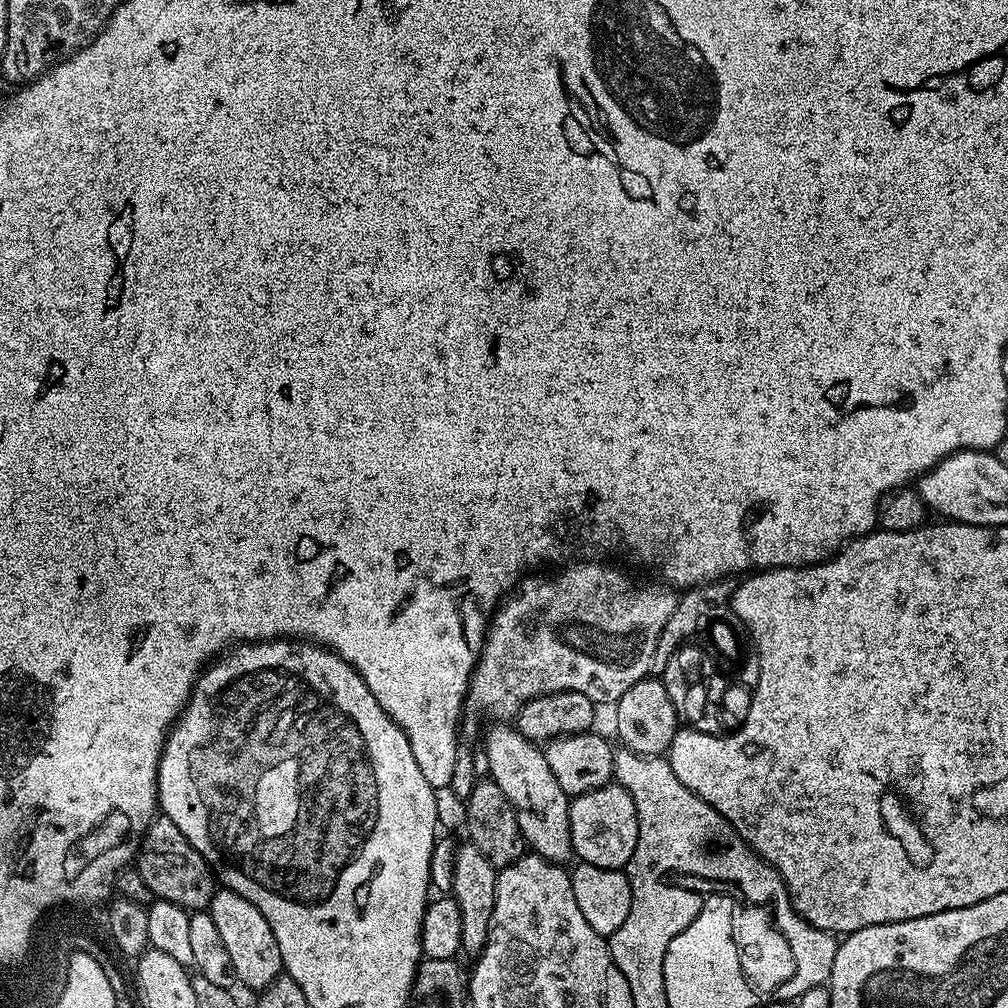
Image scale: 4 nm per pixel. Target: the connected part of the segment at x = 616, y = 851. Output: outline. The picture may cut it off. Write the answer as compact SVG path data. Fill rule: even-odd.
M609 782L581 796L571 797L568 813L572 851L577 861L590 866L627 869L634 846L638 846L638 814L634 810L634 798L630 798L621 784Z

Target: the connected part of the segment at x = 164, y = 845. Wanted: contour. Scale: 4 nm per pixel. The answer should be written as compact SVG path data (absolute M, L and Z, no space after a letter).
M163 814L157 815L144 831L134 868L155 899L174 902L174 906L187 908L189 913L205 911L211 905L212 895L218 891L218 880L212 867L198 850L194 850L194 846L190 846L186 834L182 834L182 830L178 830L178 826Z

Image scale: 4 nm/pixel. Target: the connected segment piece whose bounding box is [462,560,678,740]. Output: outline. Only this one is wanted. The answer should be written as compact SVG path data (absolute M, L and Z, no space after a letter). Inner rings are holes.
M580 560L577 564L565 563L564 569L561 572L556 572L553 576L532 576L536 574L528 574L519 581L518 587L497 607L496 611L492 614L492 619L487 621L486 631L484 634L484 645L480 651L480 656L476 659L476 668L472 671L472 682L468 685L468 695L466 697L466 715L462 720L462 736L468 740L472 740L481 735L482 727L480 728L480 715L489 716L489 721L492 722L508 722L511 721L518 714L518 710L522 710L522 706L527 700L533 700L538 696L545 696L546 694L552 694L554 692L577 692L578 694L586 694L586 698L590 698L592 703L597 706L608 706L615 705L616 701L622 698L622 694L626 694L626 690L630 690L630 686L634 686L634 682L645 679L652 672L652 659L654 658L654 650L658 646L658 638L662 638L662 630L666 630L666 622L670 622L670 614L674 614L674 606L678 599L678 592L675 587L669 586L663 582L655 582L656 584L639 584L636 580L631 580L624 572L619 572L616 568L611 568L608 564L595 564L592 560Z

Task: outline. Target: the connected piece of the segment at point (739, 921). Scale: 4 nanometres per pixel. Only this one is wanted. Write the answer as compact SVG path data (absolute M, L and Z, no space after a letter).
M751 902L735 905L731 912L731 930L734 933L734 944L738 949L738 960L746 979L751 982L757 993L775 993L778 986L782 986L794 974L796 963L784 934L776 928L771 909Z

